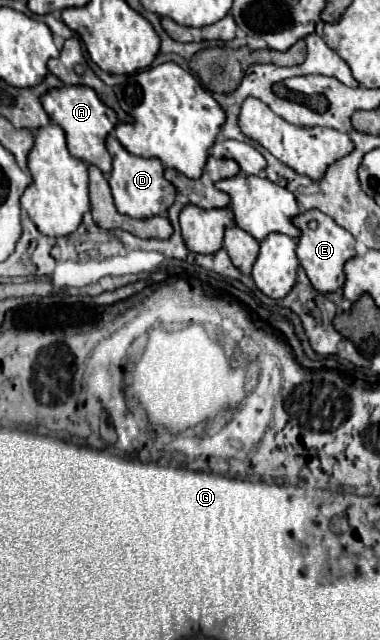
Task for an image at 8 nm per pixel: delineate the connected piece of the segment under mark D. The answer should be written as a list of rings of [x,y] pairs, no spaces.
[[[114,135],[106,137],[106,149],[112,155],[112,173],[110,173],[110,189],[116,203],[116,209],[134,219],[148,219],[156,215],[166,215],[172,203],[176,201],[176,189],[164,179],[164,167],[158,159],[142,159],[128,153]]]

